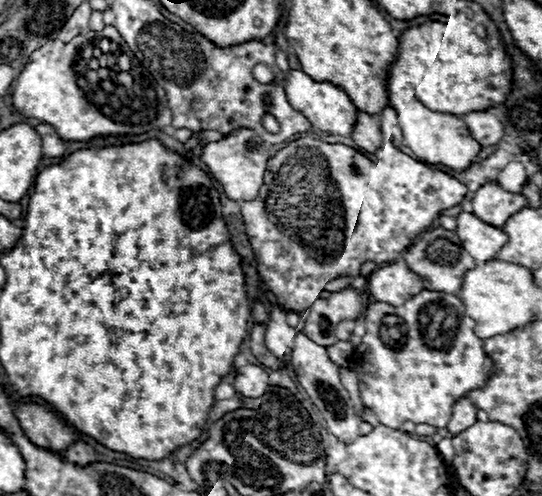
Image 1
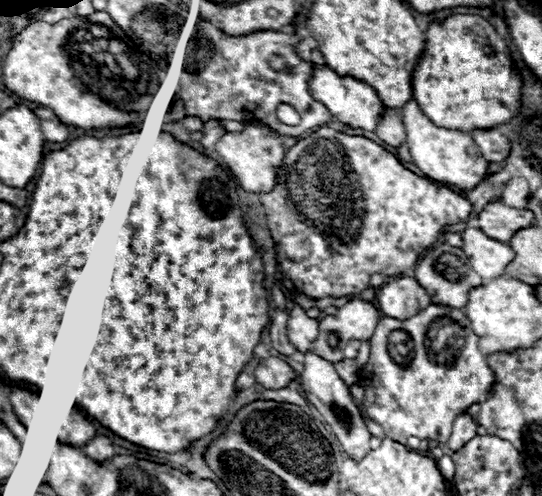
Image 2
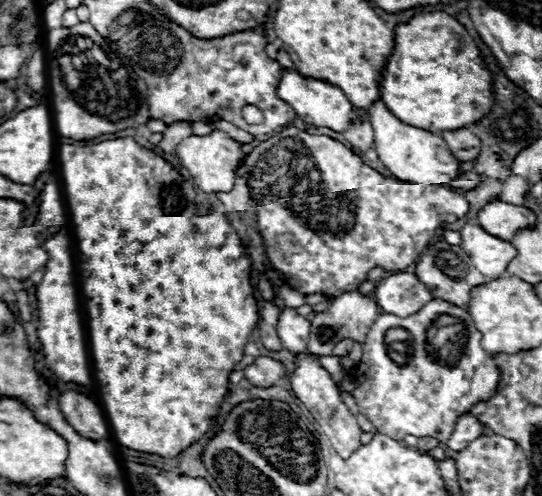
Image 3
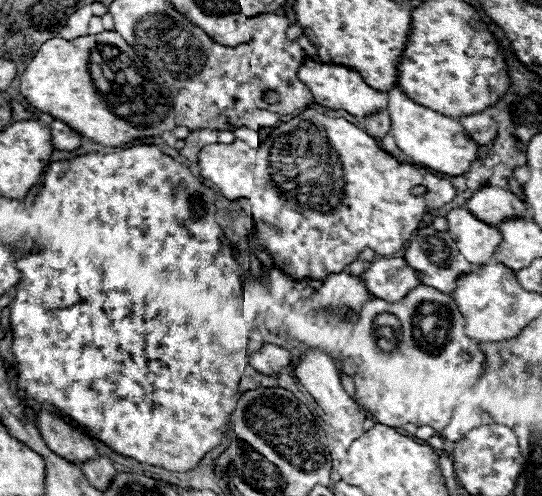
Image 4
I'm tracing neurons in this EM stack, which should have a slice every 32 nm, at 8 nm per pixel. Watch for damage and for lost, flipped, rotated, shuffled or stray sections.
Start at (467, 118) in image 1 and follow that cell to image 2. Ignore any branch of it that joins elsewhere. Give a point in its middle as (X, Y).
(495, 147)

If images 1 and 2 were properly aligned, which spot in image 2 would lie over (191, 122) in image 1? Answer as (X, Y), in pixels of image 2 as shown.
(202, 110)

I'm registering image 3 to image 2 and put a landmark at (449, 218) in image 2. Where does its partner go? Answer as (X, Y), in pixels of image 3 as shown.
(446, 216)

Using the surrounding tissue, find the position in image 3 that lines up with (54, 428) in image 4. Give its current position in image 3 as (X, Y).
(80, 408)

